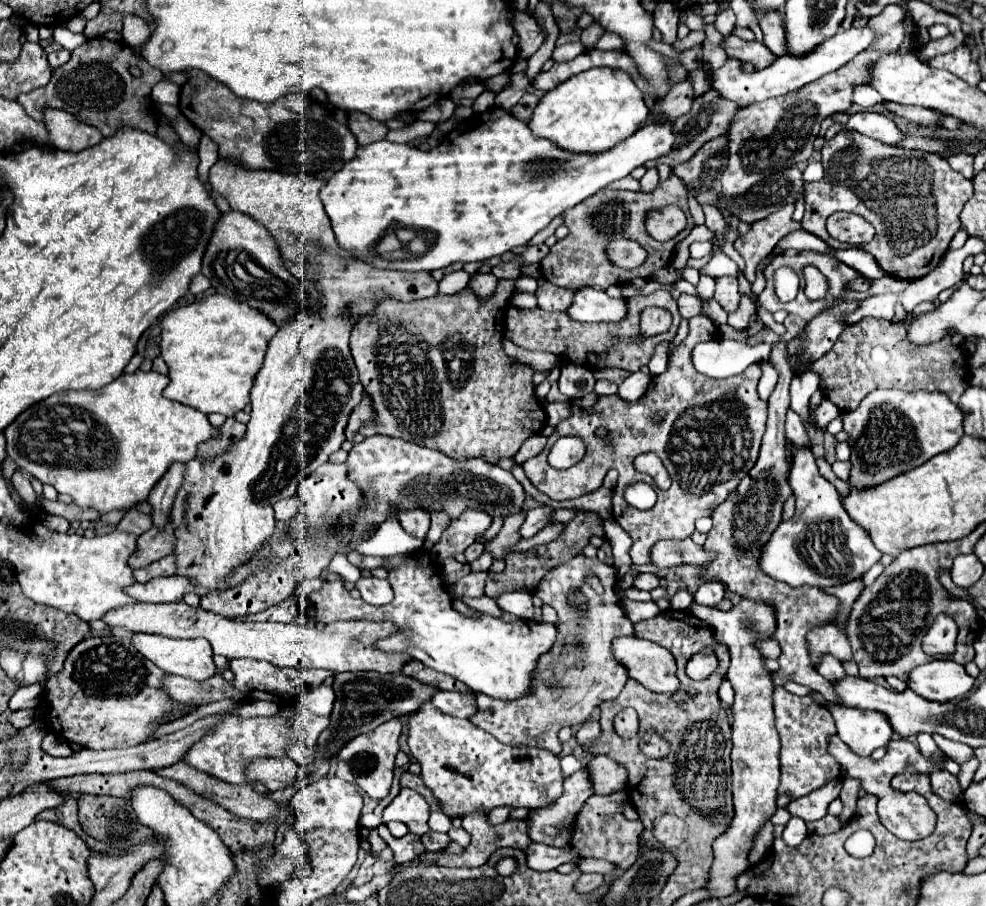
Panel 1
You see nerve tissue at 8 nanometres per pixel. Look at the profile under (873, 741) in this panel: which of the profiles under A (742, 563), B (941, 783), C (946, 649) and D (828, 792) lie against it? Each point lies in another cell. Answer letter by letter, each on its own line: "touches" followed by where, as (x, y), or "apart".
A: touches (831, 702)
B: apart
C: apart
D: apart

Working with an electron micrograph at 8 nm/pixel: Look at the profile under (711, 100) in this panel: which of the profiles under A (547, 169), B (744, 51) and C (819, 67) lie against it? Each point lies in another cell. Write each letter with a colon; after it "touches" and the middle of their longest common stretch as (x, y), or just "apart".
A: touches (673, 141)
B: apart
C: touches (725, 98)

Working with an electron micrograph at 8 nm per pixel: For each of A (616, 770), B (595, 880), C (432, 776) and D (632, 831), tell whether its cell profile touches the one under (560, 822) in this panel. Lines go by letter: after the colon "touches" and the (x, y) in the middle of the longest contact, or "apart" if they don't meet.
A: touches (590, 779)
B: apart
C: touches (555, 801)
D: touches (576, 817)

